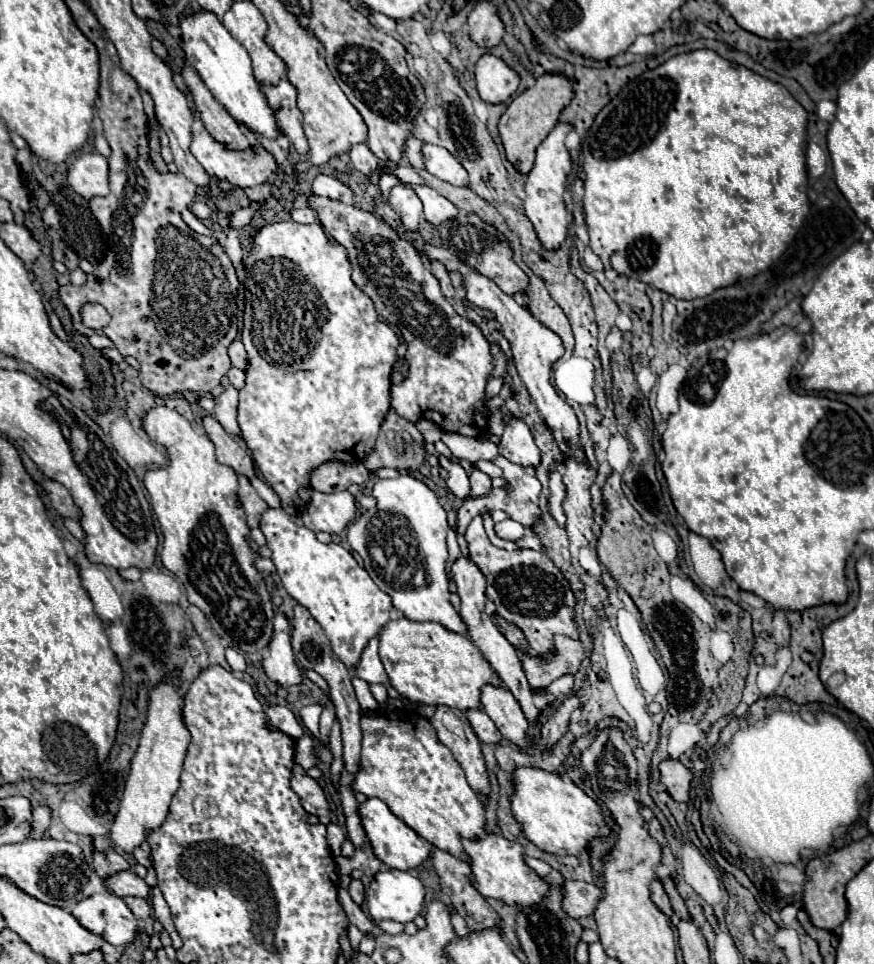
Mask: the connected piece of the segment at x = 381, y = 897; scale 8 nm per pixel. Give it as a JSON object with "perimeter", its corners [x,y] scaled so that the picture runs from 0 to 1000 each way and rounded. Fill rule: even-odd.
{"perimeter":[[[443,901],[427,908],[418,924],[418,939],[427,953],[466,957],[482,947],[484,930],[486,922],[473,906]]]}

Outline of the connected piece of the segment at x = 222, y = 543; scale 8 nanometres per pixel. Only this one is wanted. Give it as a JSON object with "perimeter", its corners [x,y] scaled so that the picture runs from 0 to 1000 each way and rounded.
{"perimeter":[[[175,422],[164,430],[164,445],[170,455],[186,462],[193,472],[193,480],[182,487],[170,487],[164,495],[164,503],[173,516],[173,526],[182,538],[186,551],[186,572],[184,582],[191,592],[196,592],[212,609],[219,628],[228,630],[239,648],[248,655],[253,663],[264,667],[276,675],[301,675],[312,659],[312,628],[303,607],[301,596],[289,588],[292,574],[287,572],[283,557],[285,547],[280,543],[280,532],[269,524],[271,518],[271,493],[260,482],[246,476],[246,466],[239,453],[221,443],[209,430],[191,422]]]}

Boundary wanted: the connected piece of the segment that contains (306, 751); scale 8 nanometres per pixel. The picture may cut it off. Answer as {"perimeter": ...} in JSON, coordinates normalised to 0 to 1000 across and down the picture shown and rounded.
{"perimeter":[[[349,760],[340,771],[338,771],[338,791],[344,794],[347,798],[356,798],[363,787],[358,783],[358,767],[354,760]]]}

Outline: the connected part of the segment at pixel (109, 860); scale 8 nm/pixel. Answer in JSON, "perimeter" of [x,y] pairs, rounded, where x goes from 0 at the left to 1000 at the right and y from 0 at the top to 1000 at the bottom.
{"perimeter":[[[106,881],[106,891],[104,891],[104,899],[109,901],[109,906],[120,912],[122,908],[127,906],[134,906],[134,904],[141,904],[141,901],[148,901],[148,895],[143,893],[141,887],[136,887],[132,881]]]}

